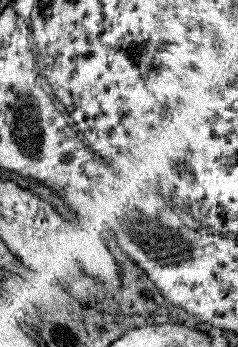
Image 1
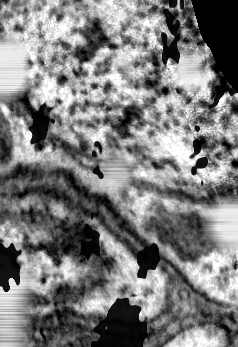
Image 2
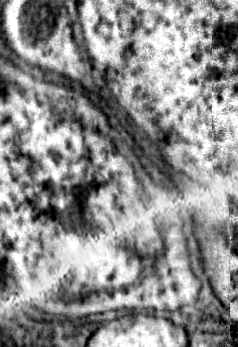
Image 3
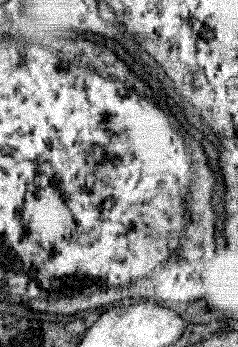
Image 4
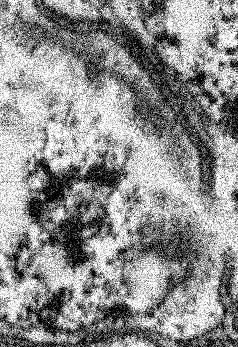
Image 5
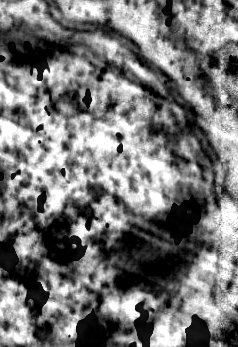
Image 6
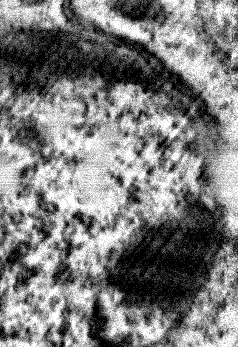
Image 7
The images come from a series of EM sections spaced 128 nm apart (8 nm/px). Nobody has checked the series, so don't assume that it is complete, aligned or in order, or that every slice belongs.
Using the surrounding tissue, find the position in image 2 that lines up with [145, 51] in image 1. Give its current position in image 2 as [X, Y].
[89, 55]

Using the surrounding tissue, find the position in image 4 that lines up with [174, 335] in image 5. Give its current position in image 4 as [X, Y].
[179, 312]

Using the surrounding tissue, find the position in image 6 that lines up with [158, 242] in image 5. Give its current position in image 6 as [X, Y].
[146, 246]

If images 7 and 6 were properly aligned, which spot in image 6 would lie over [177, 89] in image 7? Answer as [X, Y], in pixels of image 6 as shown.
[167, 74]

